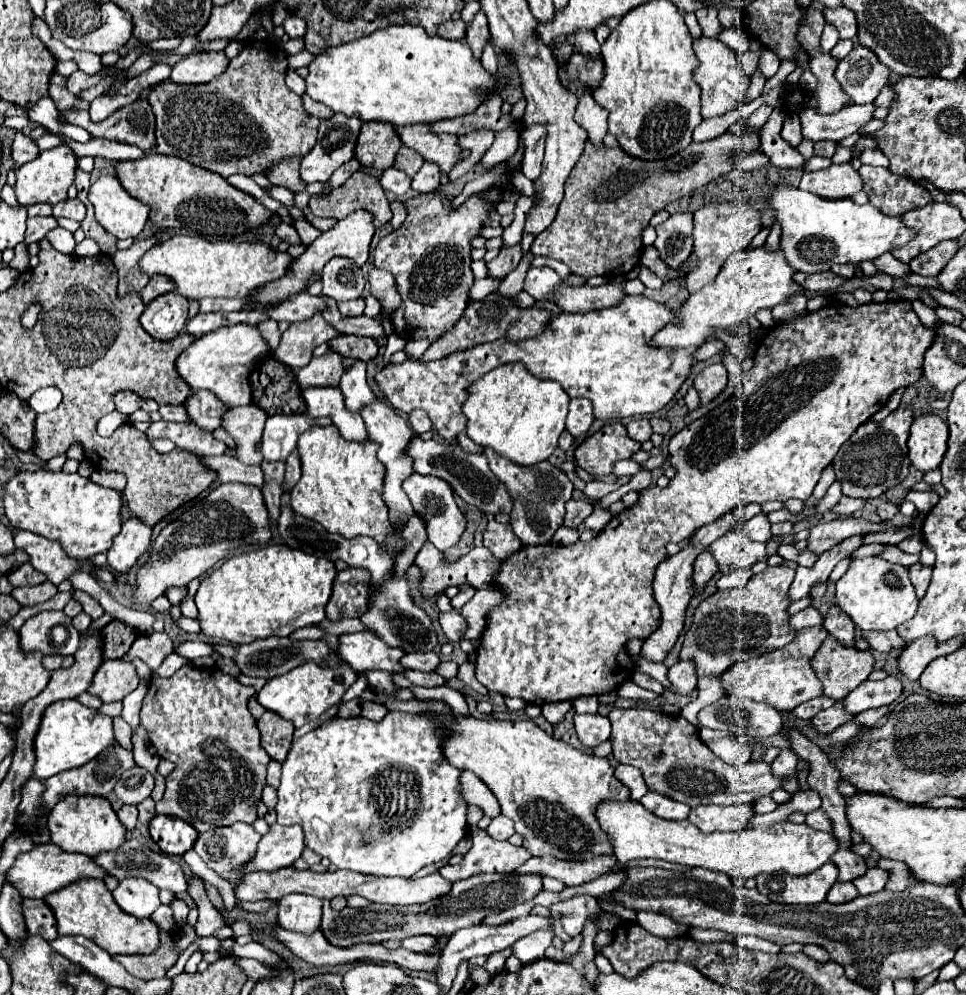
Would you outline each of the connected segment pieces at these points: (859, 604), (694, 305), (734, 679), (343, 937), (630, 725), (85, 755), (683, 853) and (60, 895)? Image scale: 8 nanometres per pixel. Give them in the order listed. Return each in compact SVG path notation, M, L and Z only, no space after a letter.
M867 557L859 561L851 561L849 571L837 581L837 595L839 607L853 619L855 625L869 631L891 631L897 629L903 621L915 617L919 601L915 597L915 589L909 581L907 567L893 565L883 561L881 557Z
M767 247L745 249L731 255L721 267L717 281L705 285L701 291L689 295L689 299L681 305L677 319L679 325L667 325L653 337L653 345L657 347L701 347L707 341L715 339L715 329L729 329L739 325L741 321L753 317L759 309L771 309L779 303L787 303L793 295L805 293L801 285L793 281L797 271L787 263L783 251L769 251Z
M823 627L801 629L791 645L785 645L783 649L775 649L761 657L753 657L749 661L741 661L733 665L729 671L721 675L725 693L769 703L777 711L791 711L793 707L823 695L823 685L811 669L811 659L813 659L813 653L817 653L817 649L821 647L825 637L827 637L827 631Z
M509 873L509 875L475 875L463 881L455 881L451 893L439 897L437 901L429 901L425 905L409 905L409 907L399 907L399 905L369 905L367 909L351 909L345 907L341 911L333 911L329 901L323 901L323 917L321 917L321 931L325 933L325 939L331 941L331 945L339 947L349 947L357 943L383 943L387 939L405 939L413 935L451 935L461 927L477 925L485 917L485 911L489 913L501 913L507 907L531 901L541 889L543 889L543 875L519 875L519 873Z
M611 709L613 757L643 771L647 789L673 801L697 805L735 805L753 803L781 787L781 779L771 773L767 763L747 763L743 767L727 765L699 739L699 733L679 713L665 715L653 709Z
M75 699L55 701L53 705L49 705L49 709L45 709L41 727L37 729L33 739L33 745L35 745L33 775L45 781L47 777L53 777L61 771L81 767L91 759L95 759L103 749L111 747L113 741L115 741L115 735L113 735L111 717L97 713L95 709L89 709Z
M601 801L601 805L597 805L595 809L595 817L601 829L607 833L619 863L627 863L631 859L661 859L677 865L701 867L701 869L725 873L727 877L751 879L761 873L777 873L777 871L785 871L789 875L809 875L817 871L821 865L829 863L831 855L837 851L837 839L833 837L833 833L817 831L817 829L811 829L809 825L795 825L791 821L775 823L771 827L751 827L735 833L703 833L697 827L693 827L687 819L667 821L667 819L655 817L641 803L635 803L635 801Z
M81 879L57 893L49 893L43 901L53 909L57 919L59 935L83 935L89 941L97 943L109 955L135 955L135 953L153 953L159 947L159 929L151 919L137 919L119 909L113 895L105 887L103 879Z

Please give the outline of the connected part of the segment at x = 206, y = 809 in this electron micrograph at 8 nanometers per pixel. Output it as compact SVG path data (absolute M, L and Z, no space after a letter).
M181 667L169 679L153 677L149 681L149 691L141 707L141 725L149 731L157 753L175 763L175 769L167 777L165 795L157 801L157 813L179 817L199 833L237 821L251 825L257 819L257 803L265 787L265 773L271 759L259 743L259 729L247 709L255 693L255 687L243 685L237 677L225 675L221 669L213 667Z

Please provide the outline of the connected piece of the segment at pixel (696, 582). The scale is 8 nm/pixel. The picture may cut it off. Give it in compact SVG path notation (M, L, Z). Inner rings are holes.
M703 551L703 553L695 559L695 563L693 563L693 577L691 577L691 581L693 581L693 595L699 595L699 593L705 589L707 581L709 581L717 571L719 571L719 567L717 567L717 563L713 561L711 553L709 553L709 551Z

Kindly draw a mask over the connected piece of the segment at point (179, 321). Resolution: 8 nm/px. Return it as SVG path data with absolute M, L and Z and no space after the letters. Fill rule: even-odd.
M175 291L163 293L145 307L139 323L153 339L169 341L187 325L187 299Z

